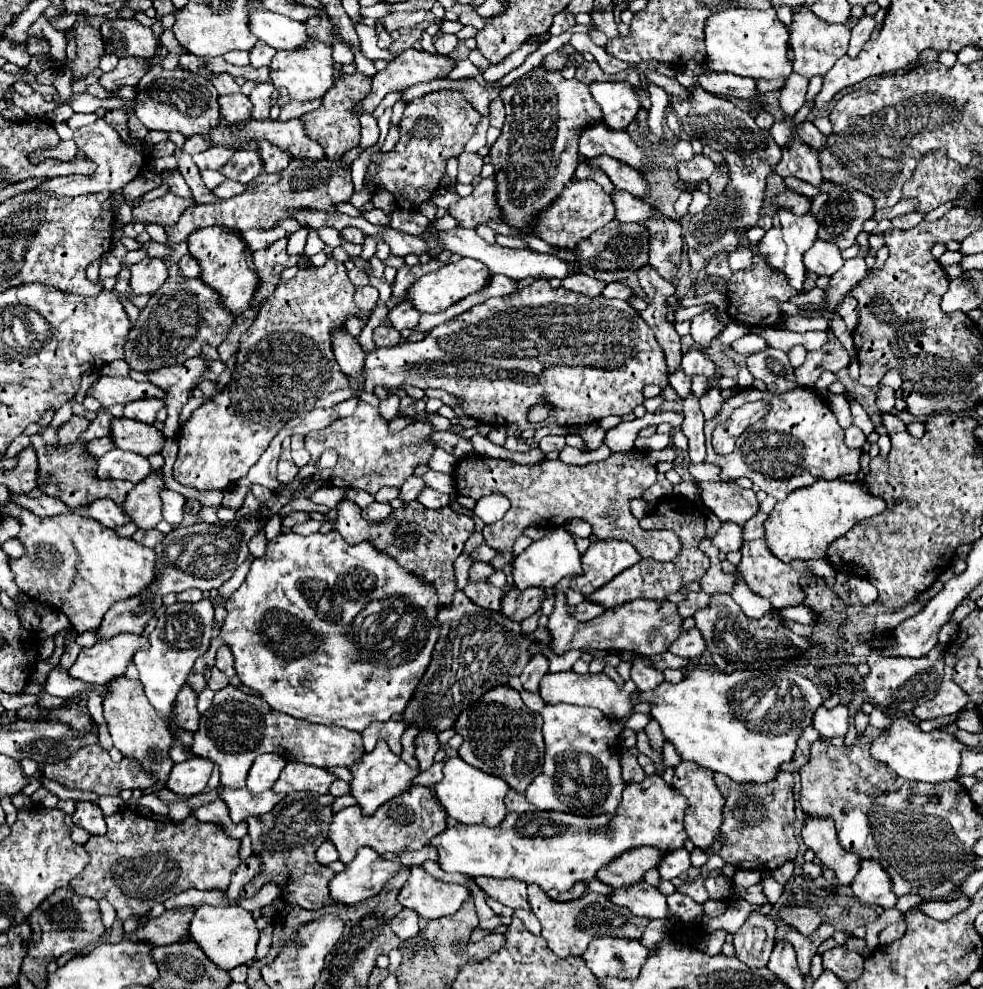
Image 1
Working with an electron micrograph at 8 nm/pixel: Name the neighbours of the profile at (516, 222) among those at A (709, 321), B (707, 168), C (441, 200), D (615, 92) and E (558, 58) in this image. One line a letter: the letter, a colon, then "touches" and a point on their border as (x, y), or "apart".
A: apart
B: apart
C: apart
D: touches (596, 102)
E: touches (549, 69)

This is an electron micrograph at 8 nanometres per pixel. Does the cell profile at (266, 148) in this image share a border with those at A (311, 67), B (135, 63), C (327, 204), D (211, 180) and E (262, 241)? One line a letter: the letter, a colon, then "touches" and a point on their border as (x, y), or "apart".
A: apart
B: apart
C: touches (279, 170)
D: apart
E: apart

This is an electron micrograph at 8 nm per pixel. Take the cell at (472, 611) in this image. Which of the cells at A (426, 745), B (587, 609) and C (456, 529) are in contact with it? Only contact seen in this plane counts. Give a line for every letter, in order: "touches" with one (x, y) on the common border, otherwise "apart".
A: touches (430, 730)
B: apart
C: touches (451, 602)

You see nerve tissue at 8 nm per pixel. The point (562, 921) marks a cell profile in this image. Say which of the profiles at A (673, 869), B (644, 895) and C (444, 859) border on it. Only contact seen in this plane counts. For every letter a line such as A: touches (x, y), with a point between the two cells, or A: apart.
A: apart
B: touches (623, 905)
C: touches (539, 887)

